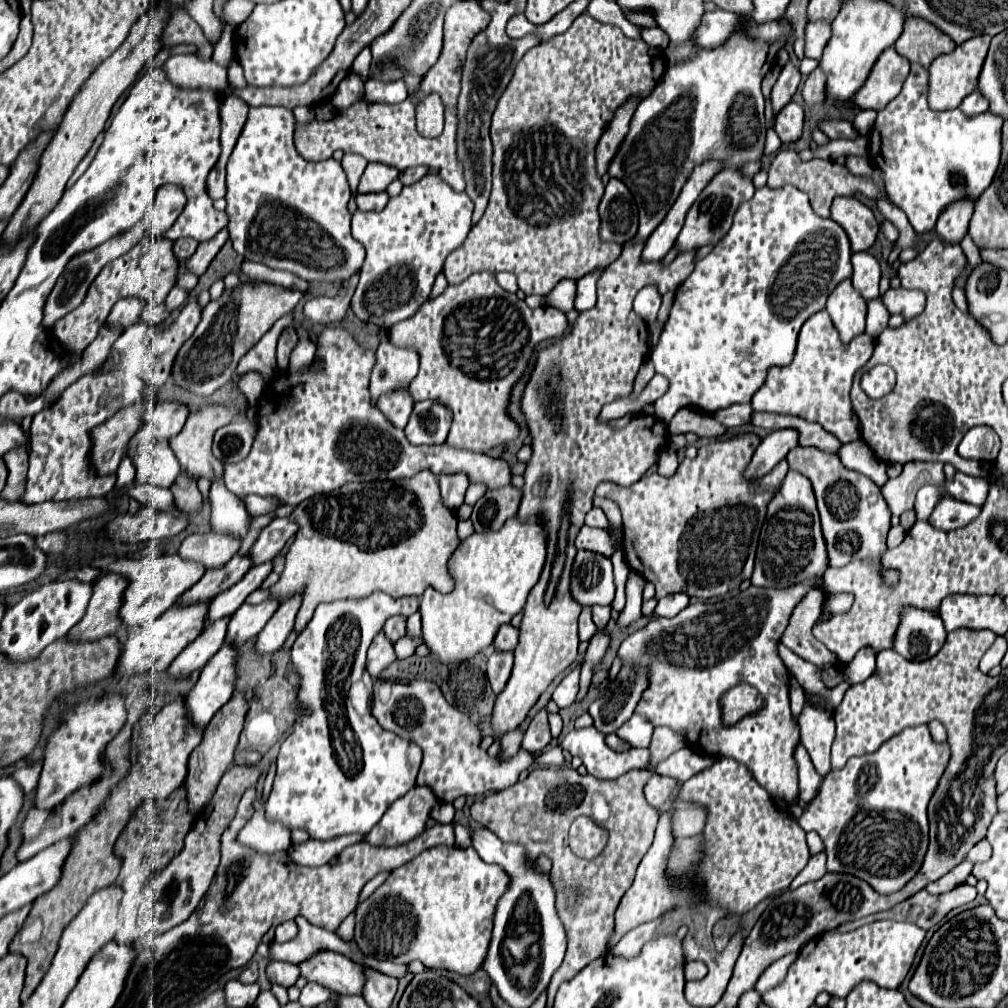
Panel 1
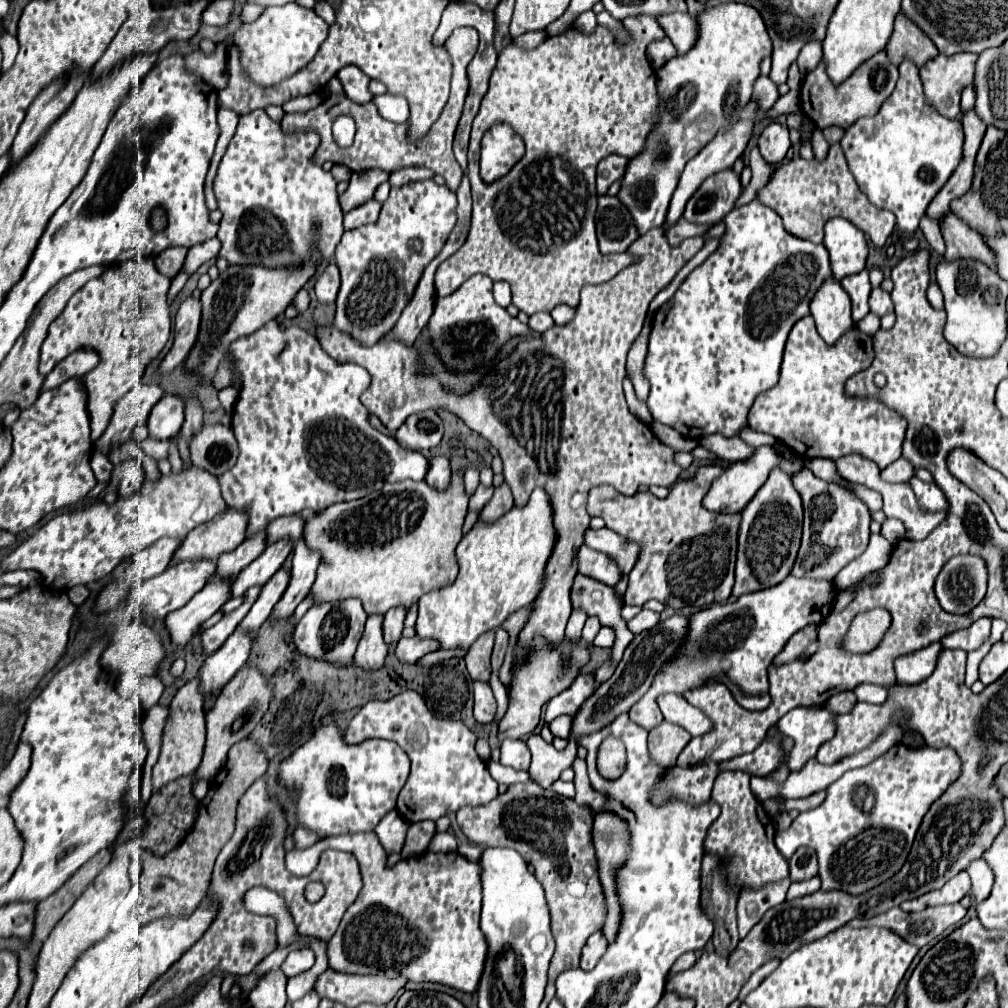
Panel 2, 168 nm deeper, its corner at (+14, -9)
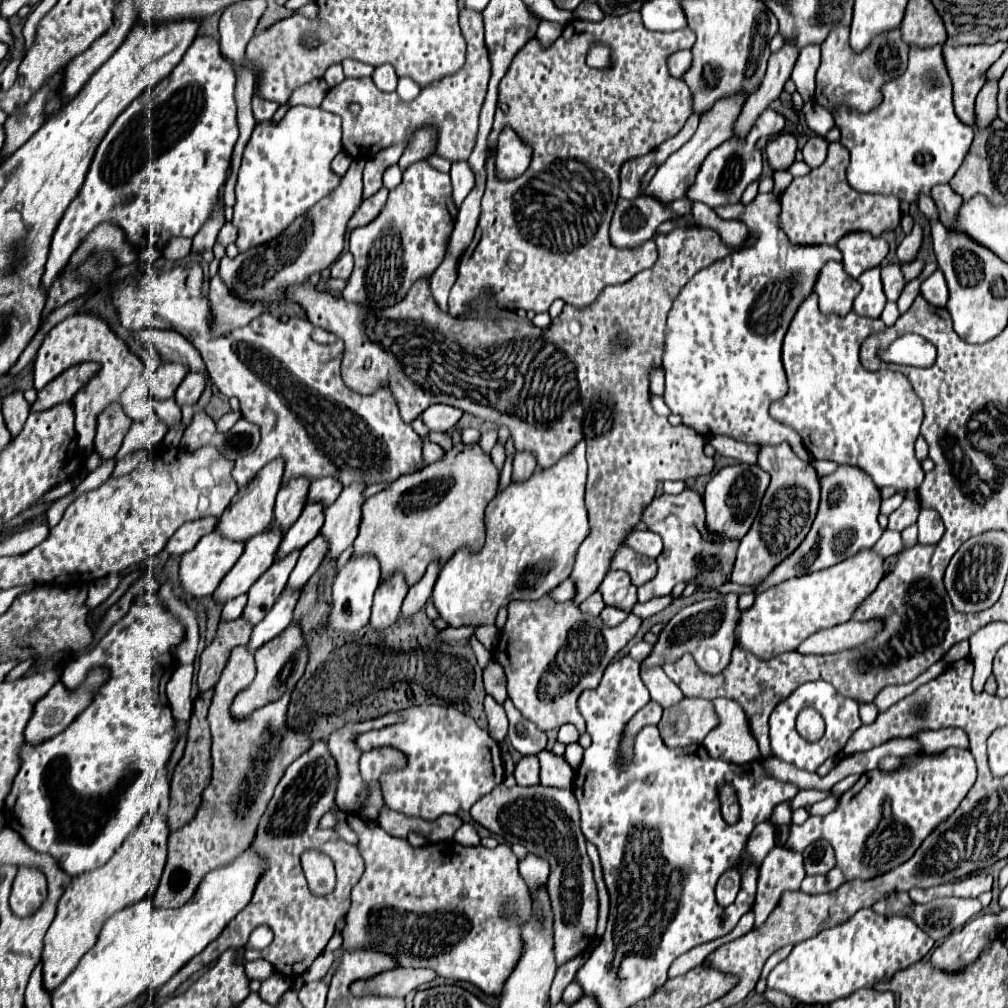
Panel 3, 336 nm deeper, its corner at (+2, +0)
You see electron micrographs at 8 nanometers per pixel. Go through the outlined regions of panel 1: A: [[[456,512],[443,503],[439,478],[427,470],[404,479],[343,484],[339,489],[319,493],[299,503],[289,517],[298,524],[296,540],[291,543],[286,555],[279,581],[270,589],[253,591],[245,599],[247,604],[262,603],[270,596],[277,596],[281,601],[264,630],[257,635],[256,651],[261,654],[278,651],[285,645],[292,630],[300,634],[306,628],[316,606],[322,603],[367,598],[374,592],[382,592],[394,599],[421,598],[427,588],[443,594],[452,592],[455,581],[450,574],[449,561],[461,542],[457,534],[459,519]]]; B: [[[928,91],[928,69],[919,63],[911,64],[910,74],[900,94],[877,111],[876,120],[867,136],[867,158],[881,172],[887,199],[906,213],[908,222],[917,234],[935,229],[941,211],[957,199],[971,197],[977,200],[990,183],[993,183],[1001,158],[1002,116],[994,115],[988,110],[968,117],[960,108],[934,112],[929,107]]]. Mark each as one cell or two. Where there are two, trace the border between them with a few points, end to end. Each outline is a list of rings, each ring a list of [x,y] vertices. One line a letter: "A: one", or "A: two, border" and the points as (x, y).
A: two, border (281, 602), (295, 592), (300, 591), (302, 593), (301, 603), (294, 620), (294, 629)
B: one

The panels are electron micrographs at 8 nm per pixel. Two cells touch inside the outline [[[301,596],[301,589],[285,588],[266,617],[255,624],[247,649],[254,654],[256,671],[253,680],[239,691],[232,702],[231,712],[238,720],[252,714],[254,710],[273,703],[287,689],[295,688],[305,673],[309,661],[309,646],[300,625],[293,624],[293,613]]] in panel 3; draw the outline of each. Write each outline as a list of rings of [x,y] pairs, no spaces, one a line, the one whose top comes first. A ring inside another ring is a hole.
[[[285,588],[266,617],[255,624],[247,649],[255,653],[264,643],[280,635],[286,627],[293,624],[293,613],[301,596],[301,589]]]
[[[291,624],[280,635],[268,643],[264,643],[253,654],[256,665],[253,680],[245,689],[237,693],[231,706],[232,716],[238,720],[242,720],[252,714],[254,710],[280,699],[287,689],[295,688],[298,680],[304,676],[309,661],[309,646],[300,625]]]

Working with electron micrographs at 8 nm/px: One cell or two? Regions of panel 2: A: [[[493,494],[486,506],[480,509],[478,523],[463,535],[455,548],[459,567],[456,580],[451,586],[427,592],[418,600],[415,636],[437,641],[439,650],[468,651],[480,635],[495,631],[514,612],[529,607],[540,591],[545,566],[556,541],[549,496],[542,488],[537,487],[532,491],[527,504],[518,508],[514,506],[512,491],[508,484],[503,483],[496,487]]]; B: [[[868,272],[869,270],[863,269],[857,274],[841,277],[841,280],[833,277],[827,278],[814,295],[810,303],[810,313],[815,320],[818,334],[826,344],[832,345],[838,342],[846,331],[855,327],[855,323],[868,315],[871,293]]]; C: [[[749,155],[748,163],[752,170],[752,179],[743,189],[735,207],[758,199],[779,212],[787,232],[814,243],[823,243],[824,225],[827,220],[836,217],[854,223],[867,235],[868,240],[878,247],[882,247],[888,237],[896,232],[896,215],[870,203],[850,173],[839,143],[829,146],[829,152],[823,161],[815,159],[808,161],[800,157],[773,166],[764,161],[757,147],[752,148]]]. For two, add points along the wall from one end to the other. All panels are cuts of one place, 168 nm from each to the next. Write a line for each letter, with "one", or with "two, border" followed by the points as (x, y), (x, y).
A: two, border (514, 506), (490, 523), (478, 523)
B: two, border (839, 280), (839, 284), (849, 296), (850, 314), (855, 322)
C: two, border (774, 166), (771, 175), (755, 193), (756, 198)

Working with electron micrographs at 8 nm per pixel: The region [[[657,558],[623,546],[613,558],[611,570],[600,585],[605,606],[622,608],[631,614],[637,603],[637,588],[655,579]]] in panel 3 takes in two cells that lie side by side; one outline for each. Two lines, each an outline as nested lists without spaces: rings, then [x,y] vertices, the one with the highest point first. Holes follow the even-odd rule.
[[[623,546],[615,554],[611,570],[626,571],[634,586],[639,588],[651,579],[655,579],[658,572],[657,558],[643,555],[631,547]]]
[[[610,570],[599,590],[605,606],[619,607],[631,614],[632,608],[637,603],[637,587],[626,571]]]

